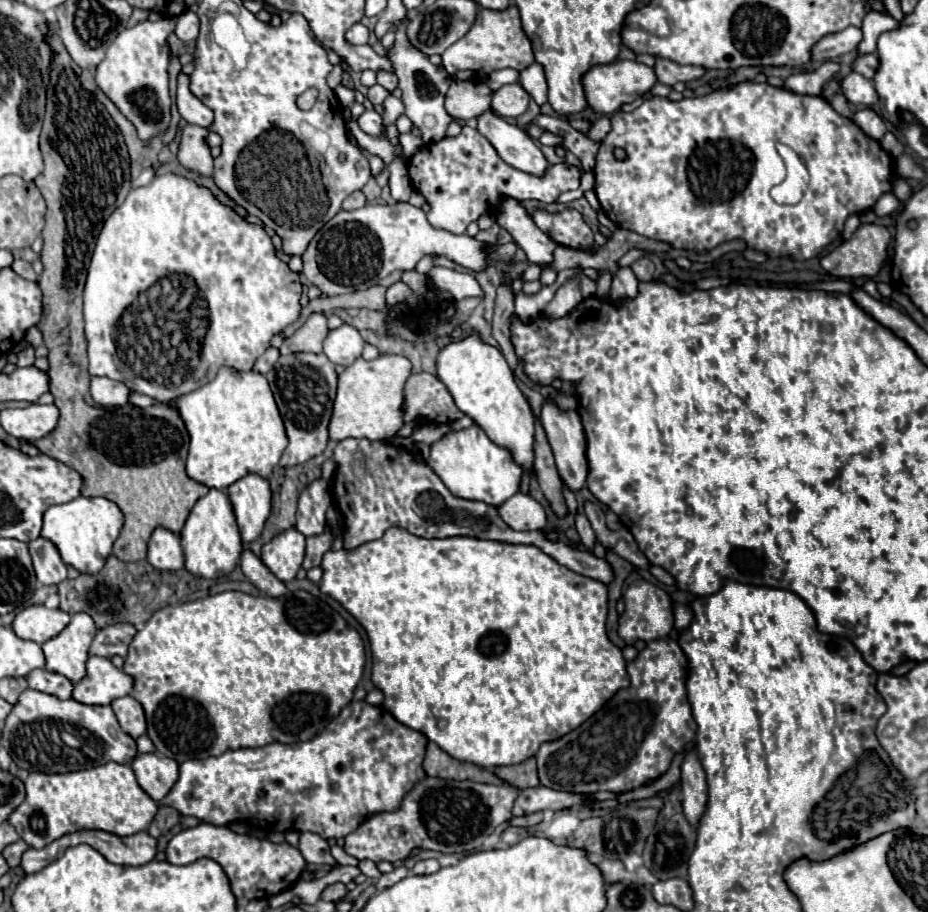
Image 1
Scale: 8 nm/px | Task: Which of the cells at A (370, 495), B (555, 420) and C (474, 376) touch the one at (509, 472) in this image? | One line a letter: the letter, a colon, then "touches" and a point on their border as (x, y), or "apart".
A: touches (452, 492)
B: apart
C: touches (500, 446)

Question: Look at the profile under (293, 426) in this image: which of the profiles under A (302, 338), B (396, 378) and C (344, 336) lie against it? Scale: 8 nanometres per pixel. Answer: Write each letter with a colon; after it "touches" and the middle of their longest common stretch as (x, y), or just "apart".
A: touches (301, 351)
B: touches (332, 408)
C: touches (328, 358)

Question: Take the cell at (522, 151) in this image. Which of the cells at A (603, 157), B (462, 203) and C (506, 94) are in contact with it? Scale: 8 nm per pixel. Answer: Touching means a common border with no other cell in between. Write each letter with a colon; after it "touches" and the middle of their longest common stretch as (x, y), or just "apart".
A: apart
B: touches (505, 160)
C: touches (501, 116)

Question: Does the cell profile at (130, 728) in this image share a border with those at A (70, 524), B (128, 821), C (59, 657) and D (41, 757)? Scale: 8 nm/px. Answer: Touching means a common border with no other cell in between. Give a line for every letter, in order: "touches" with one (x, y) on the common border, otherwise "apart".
A: apart
B: apart
C: apart
D: touches (119, 724)

